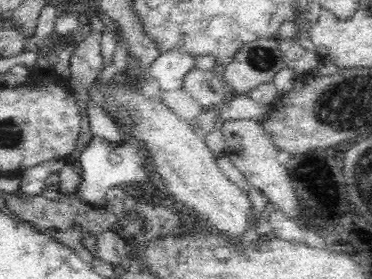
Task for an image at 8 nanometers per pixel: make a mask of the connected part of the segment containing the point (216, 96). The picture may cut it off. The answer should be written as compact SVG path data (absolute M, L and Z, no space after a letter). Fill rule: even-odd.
M192 67L183 78L183 89L198 101L201 109L206 107L206 111L218 108L222 104L222 99L226 95L226 83L219 70L200 70ZM210 107L210 110L207 108Z

